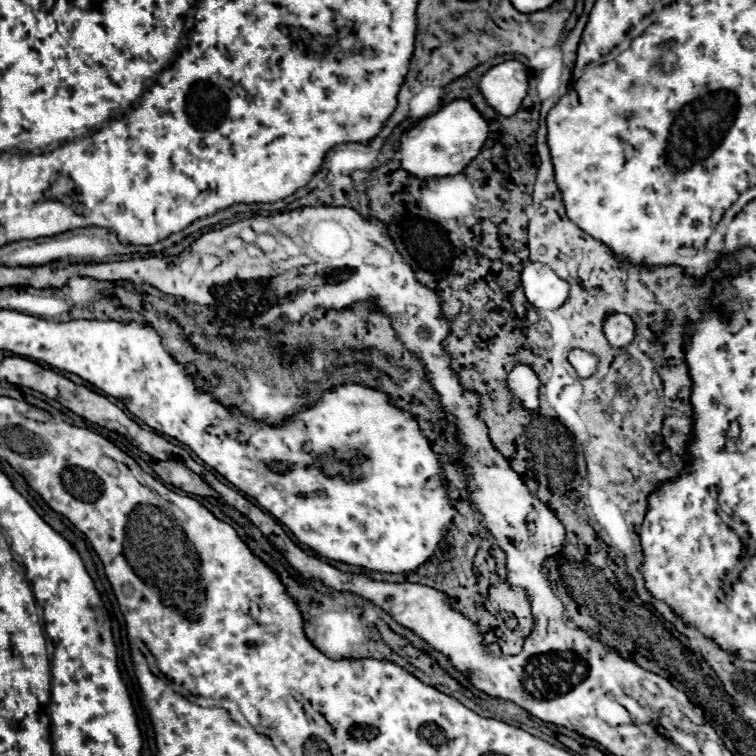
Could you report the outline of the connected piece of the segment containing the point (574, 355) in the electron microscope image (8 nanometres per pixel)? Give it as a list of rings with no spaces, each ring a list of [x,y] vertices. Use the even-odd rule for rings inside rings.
[[[571,350],[568,361],[570,361],[570,365],[574,367],[581,378],[588,378],[597,371],[597,358],[584,350]]]

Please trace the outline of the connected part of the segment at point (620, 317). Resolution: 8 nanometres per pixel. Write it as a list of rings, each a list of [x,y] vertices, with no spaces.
[[[623,313],[610,315],[604,322],[603,331],[612,347],[624,347],[634,339],[634,323]]]

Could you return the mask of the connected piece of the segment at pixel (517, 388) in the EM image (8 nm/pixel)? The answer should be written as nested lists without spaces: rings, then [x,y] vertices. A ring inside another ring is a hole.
[[[518,365],[508,375],[508,387],[512,391],[512,397],[524,407],[524,409],[536,409],[538,407],[538,377],[534,371],[526,365]]]

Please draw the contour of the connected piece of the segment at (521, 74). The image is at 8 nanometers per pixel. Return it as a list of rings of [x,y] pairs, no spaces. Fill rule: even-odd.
[[[504,61],[482,75],[480,91],[488,105],[492,105],[500,115],[510,117],[526,97],[528,67],[520,61]]]

